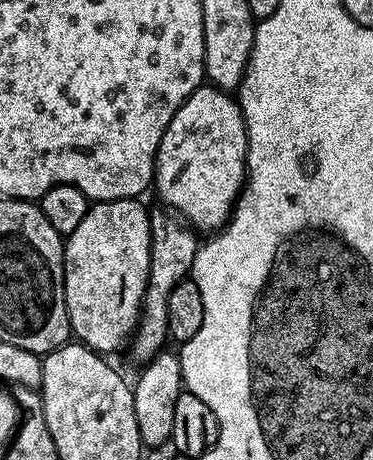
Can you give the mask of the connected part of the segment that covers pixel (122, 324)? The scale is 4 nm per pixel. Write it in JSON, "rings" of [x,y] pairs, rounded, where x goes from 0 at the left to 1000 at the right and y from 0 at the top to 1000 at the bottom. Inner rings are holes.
{"rings":[[[370,433],[263,437],[204,489],[172,528],[172,637],[188,717],[206,743],[228,746],[244,763],[287,767],[340,752],[386,676],[391,613],[402,583],[402,472]]]}

